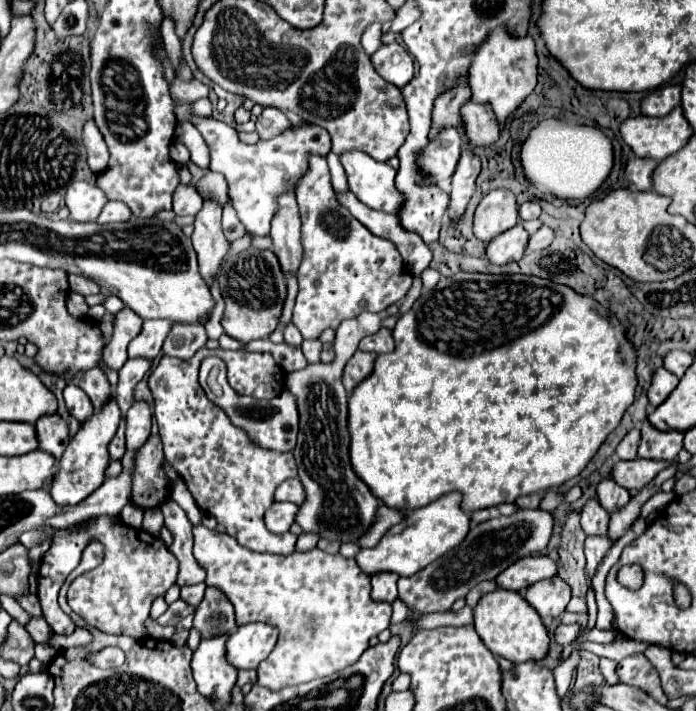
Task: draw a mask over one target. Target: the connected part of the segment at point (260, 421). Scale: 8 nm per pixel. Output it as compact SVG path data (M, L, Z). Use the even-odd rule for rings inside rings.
M207 356L201 362L199 382L201 382L207 398L213 404L217 404L219 408L223 408L225 414L229 416L229 420L237 428L243 428L253 444L259 444L261 448L273 448L275 452L291 452L295 448L297 430L299 430L299 412L297 412L295 398L289 390L283 390L279 396L275 396L271 400L255 400L251 396L237 394L227 382L225 362L217 356Z

